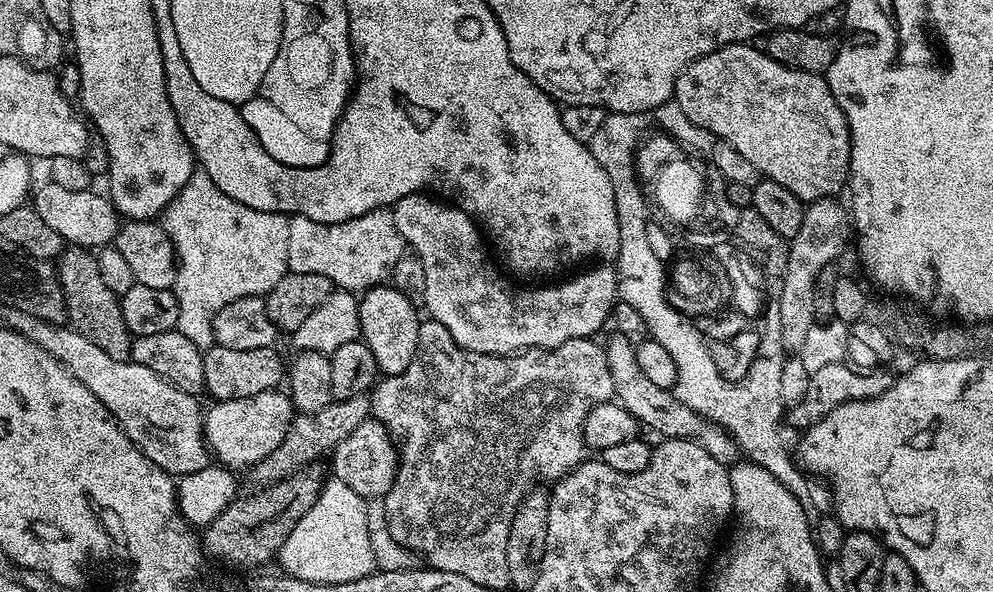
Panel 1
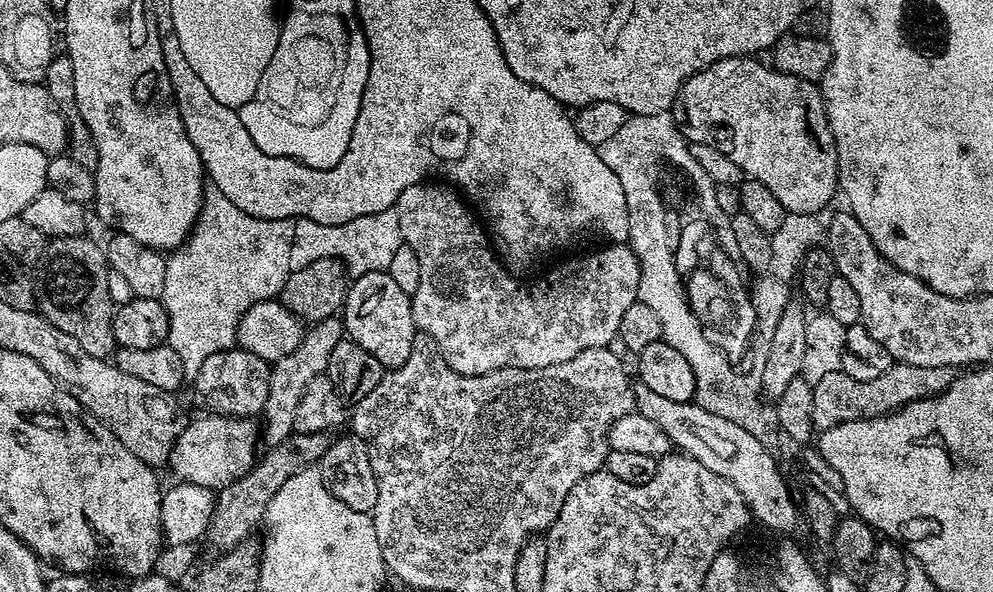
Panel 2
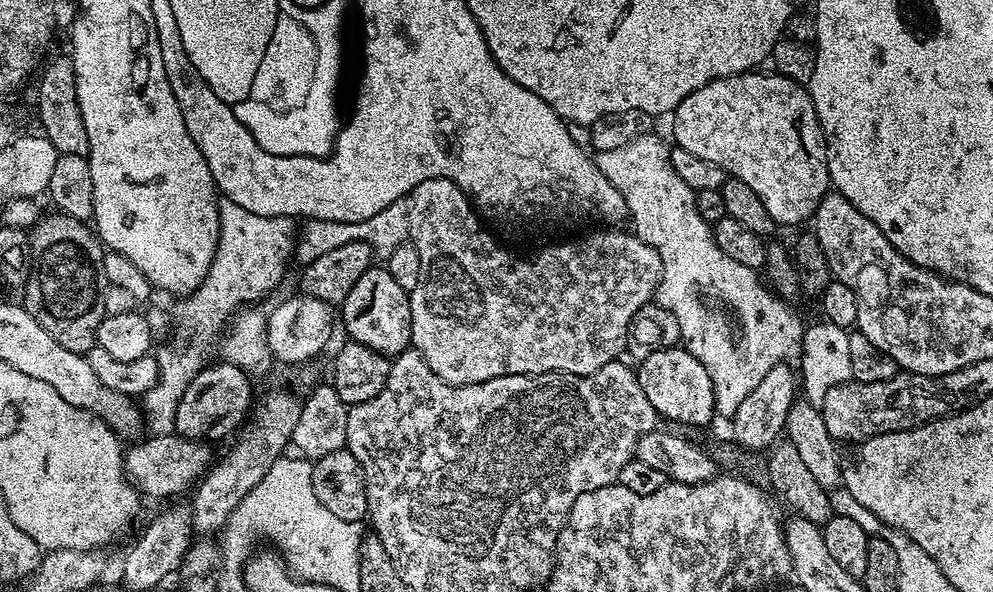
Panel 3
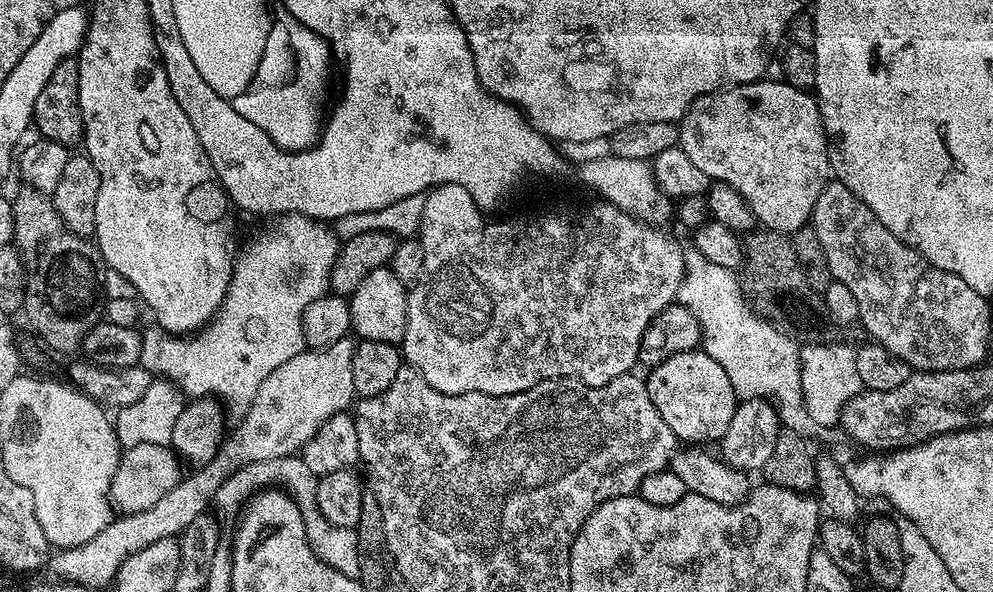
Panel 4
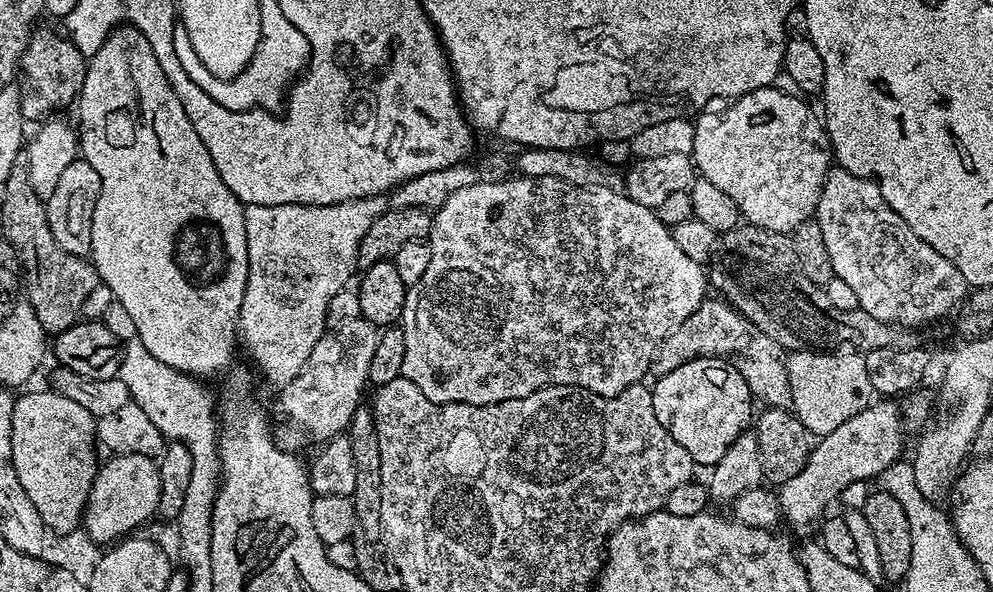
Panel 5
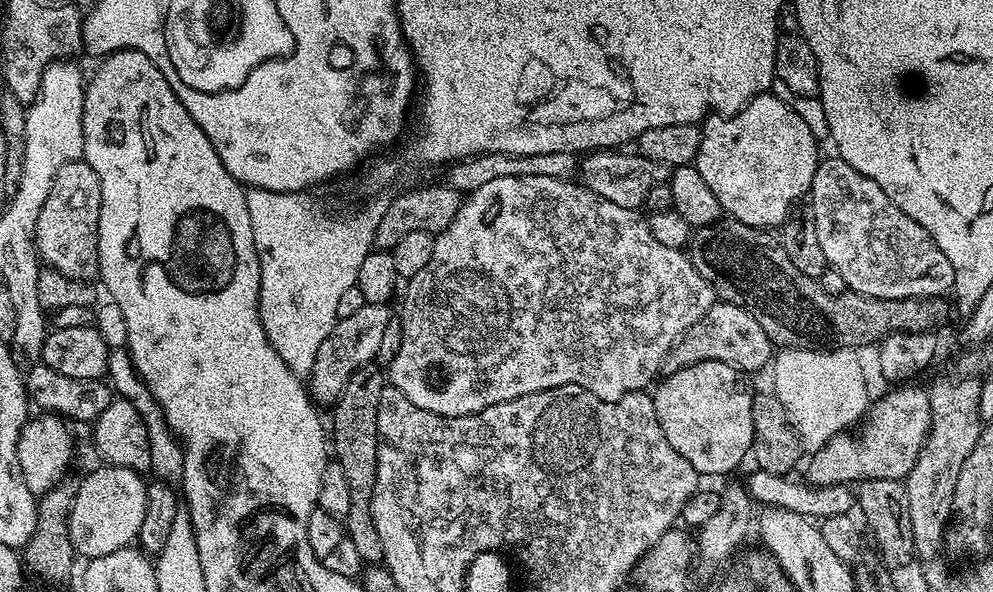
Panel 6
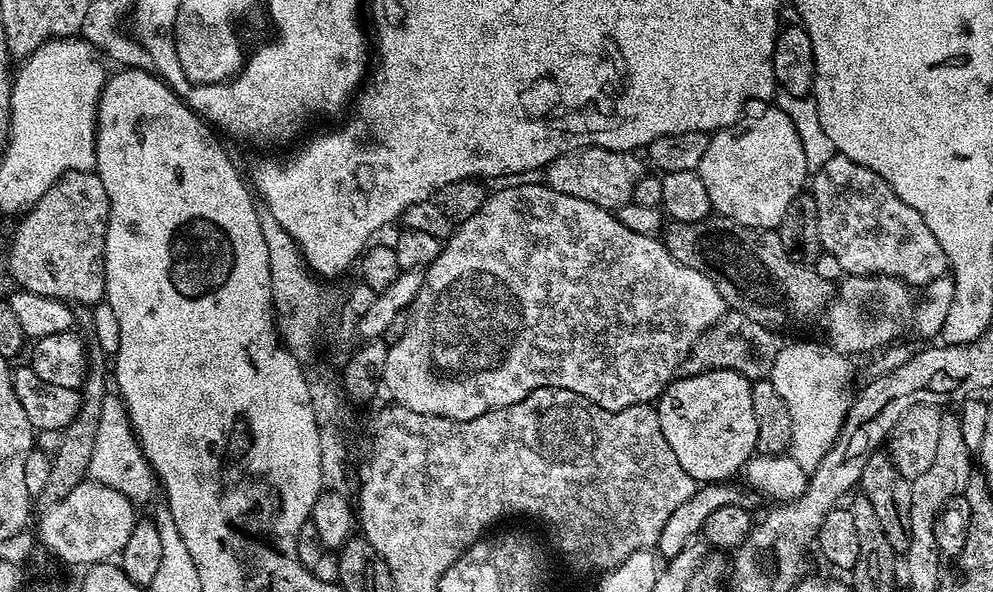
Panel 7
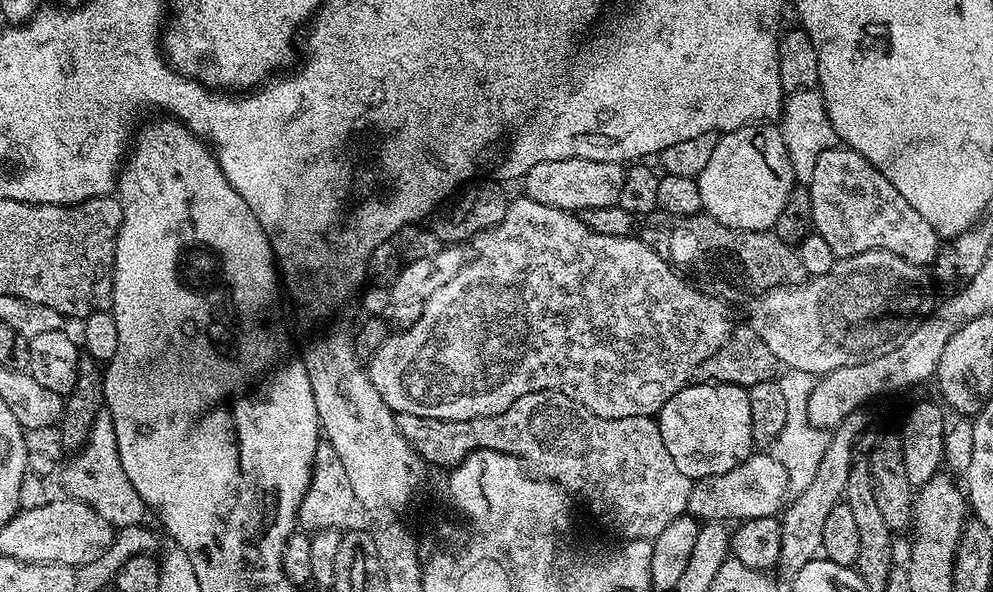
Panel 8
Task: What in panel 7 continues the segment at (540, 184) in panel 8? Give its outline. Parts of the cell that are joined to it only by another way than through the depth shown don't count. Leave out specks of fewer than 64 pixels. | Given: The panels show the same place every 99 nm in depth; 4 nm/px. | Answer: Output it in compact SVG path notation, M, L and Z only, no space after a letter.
M579 148L549 162L546 182L570 198L582 198L609 210L617 210L632 202L634 186L646 174L646 164L636 152L615 152L609 148Z

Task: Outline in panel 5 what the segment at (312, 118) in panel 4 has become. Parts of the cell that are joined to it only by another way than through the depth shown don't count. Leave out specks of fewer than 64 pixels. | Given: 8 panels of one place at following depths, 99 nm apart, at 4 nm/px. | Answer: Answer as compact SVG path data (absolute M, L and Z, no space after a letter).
M275 2L261 3L260 10L261 38L257 49L245 69L232 80L220 80L204 68L198 54L191 48L186 30L181 26L174 30L174 54L178 54L182 70L186 70L192 81L202 86L202 90L206 90L206 94L210 94L210 98L214 98L218 106L226 106L226 110L249 112L252 108L262 108L265 112L275 113L285 103L290 85L308 67L308 56L312 51L302 30L298 30L298 26L294 26L294 22L290 22L290 18L282 14Z

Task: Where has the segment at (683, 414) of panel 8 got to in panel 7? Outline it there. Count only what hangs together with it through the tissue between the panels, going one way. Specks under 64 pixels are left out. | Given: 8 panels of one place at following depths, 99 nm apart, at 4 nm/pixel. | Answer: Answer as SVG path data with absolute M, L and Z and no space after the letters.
M712 369L697 376L673 379L655 401L658 422L662 426L662 434L666 434L666 442L670 442L670 450L674 450L682 470L686 470L686 474L690 474L690 478L694 478L701 485L731 481L731 476L735 472L737 475L756 452L758 422L754 422L752 386L753 381L740 372Z

